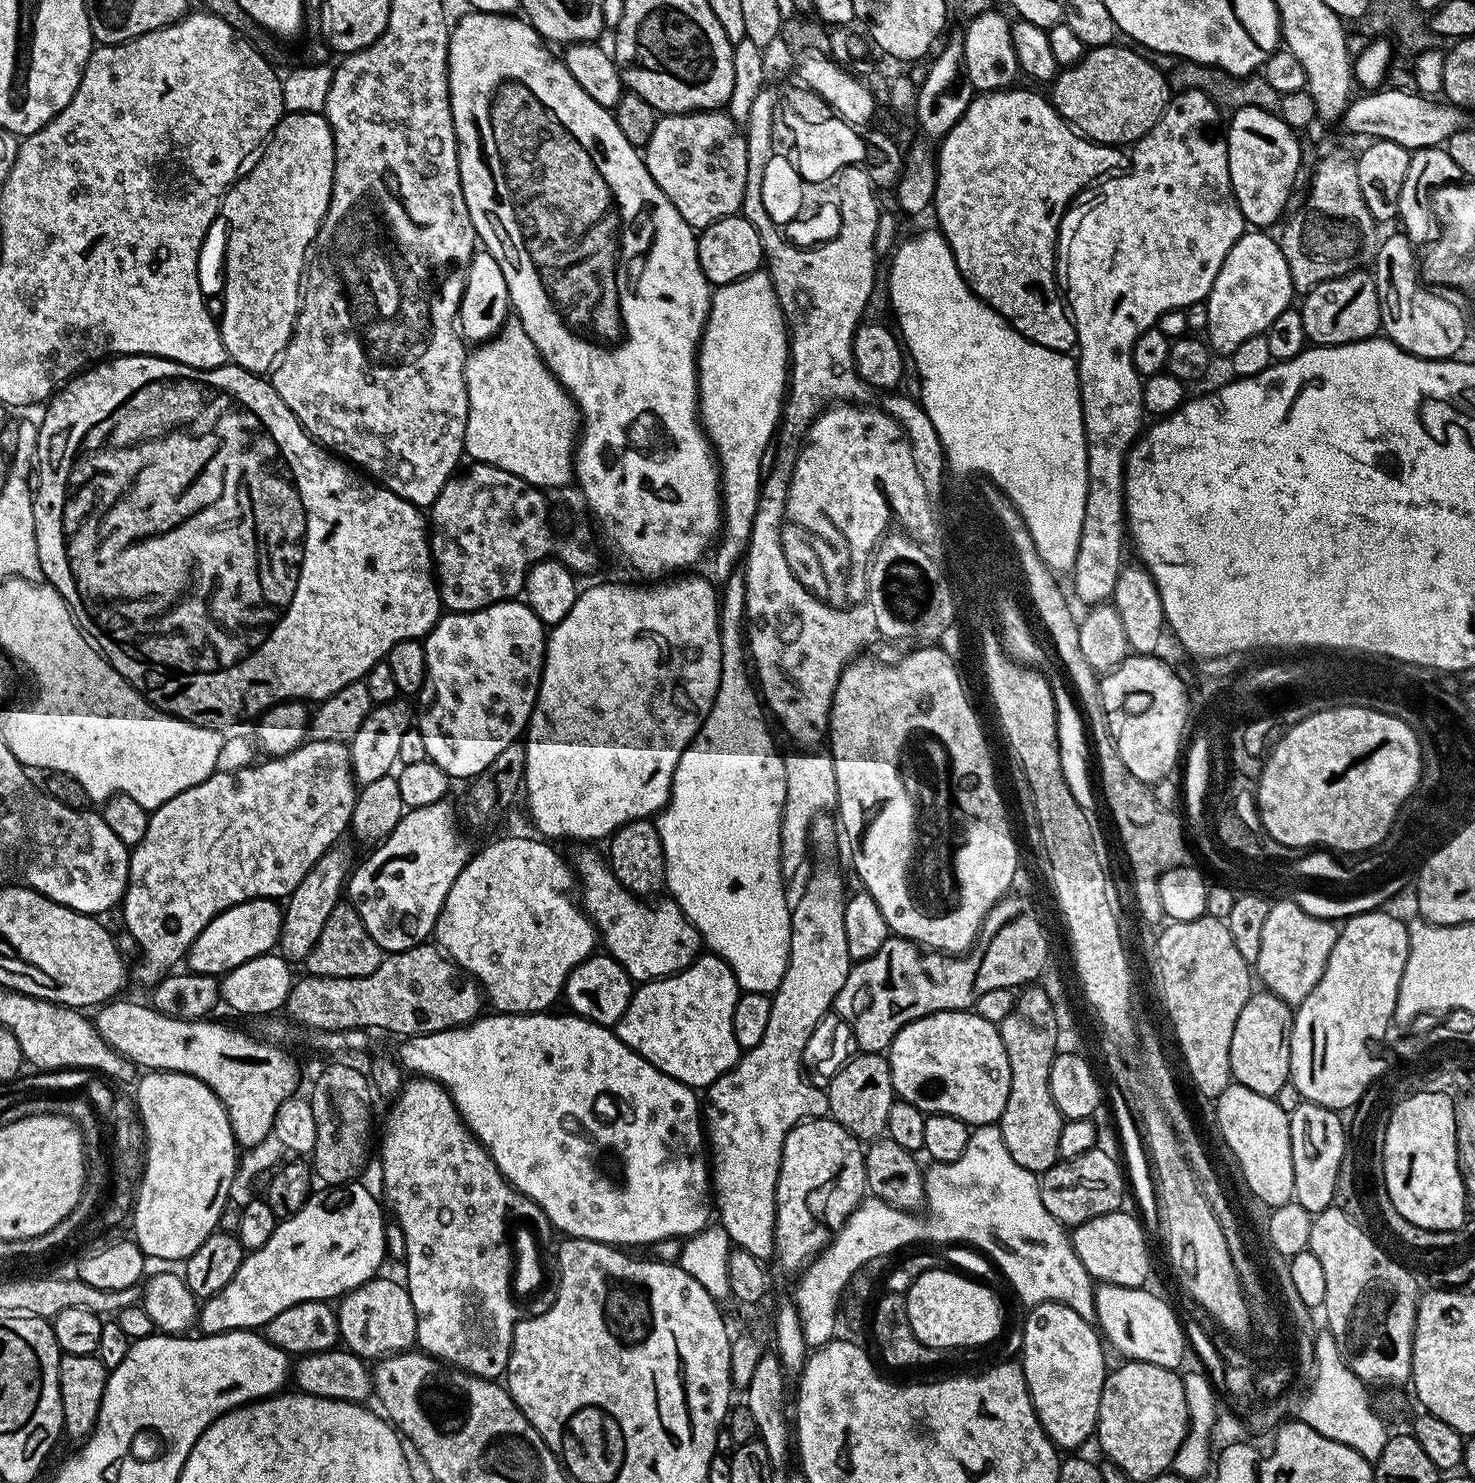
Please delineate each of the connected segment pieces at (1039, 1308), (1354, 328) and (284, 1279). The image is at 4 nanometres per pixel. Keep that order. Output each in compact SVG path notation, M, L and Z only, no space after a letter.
M1037 1304L1031 1309L1032 1312L1024 1320L1024 1353L1018 1357L1019 1363L1024 1370L1024 1377L1026 1378L1026 1386L1030 1390L1030 1398L1034 1410L1038 1414L1040 1424L1044 1428L1046 1435L1052 1439L1052 1443L1056 1445L1057 1449L1064 1450L1064 1448L1072 1448L1068 1450L1080 1450L1087 1440L1093 1439L1096 1430L1096 1419L1098 1418L1098 1402L1102 1398L1102 1386L1104 1385L1104 1378L1106 1375L1106 1367L1104 1368L1104 1352L1106 1353L1105 1345L1102 1343L1102 1337L1095 1327L1086 1318L1082 1318L1078 1314L1074 1314L1074 1310L1070 1310L1070 1306L1065 1304Z
M1364 271L1347 272L1344 276L1330 278L1314 286L1303 297L1304 305L1299 305L1298 311L1305 337L1313 345L1353 344L1373 339L1381 331L1376 278L1371 271Z
M361 1184L321 1187L321 1192L313 1191L295 1214L283 1217L270 1240L245 1255L238 1274L218 1294L199 1305L199 1331L213 1336L219 1332L260 1330L274 1314L282 1314L298 1302L332 1302L373 1279L380 1263L386 1260L386 1212L381 1201L376 1201L371 1190Z

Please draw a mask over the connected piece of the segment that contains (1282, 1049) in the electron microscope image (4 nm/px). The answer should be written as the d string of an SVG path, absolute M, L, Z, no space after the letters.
M1267 990L1253 991L1246 1006L1242 1006L1242 1014L1238 1014L1238 1022L1234 1022L1234 1038L1230 1038L1230 1070L1235 1083L1254 1090L1254 1094L1273 1098L1278 1094L1278 1090L1282 1090L1284 1084L1289 1083L1292 1074L1290 1070L1290 1038L1292 1037L1293 1019L1293 1005Z

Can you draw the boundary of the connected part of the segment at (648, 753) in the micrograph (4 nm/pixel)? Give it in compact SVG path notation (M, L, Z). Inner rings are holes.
M680 574L675 578L665 579L663 582L652 582L649 588L631 588L628 584L596 584L593 588L588 588L577 595L576 600L570 606L570 614L566 614L566 618L562 618L562 622L551 625L550 631L546 636L544 646L544 669L540 672L540 689L536 695L536 705L532 711L532 716L528 720L526 729L526 739L524 740L526 750L526 768L522 785L523 795L528 795L528 812L532 815L532 824L537 828L541 837L547 838L549 841L556 840L600 840L617 832L622 825L629 824L631 820L642 820L652 818L663 809L668 802L668 796L672 793L672 779L674 778L674 770L678 766L678 758L682 758L684 751L690 746L690 742L698 734L700 727L706 722L706 718L710 714L710 710L716 701L718 694L718 682L722 678L722 658L726 654L726 648L720 641L720 618L722 618L721 601L718 599L718 588L715 583L707 575L704 576L688 576L692 574Z

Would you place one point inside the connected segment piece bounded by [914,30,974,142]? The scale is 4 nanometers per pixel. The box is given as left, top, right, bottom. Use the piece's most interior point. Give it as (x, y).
(940, 101)

